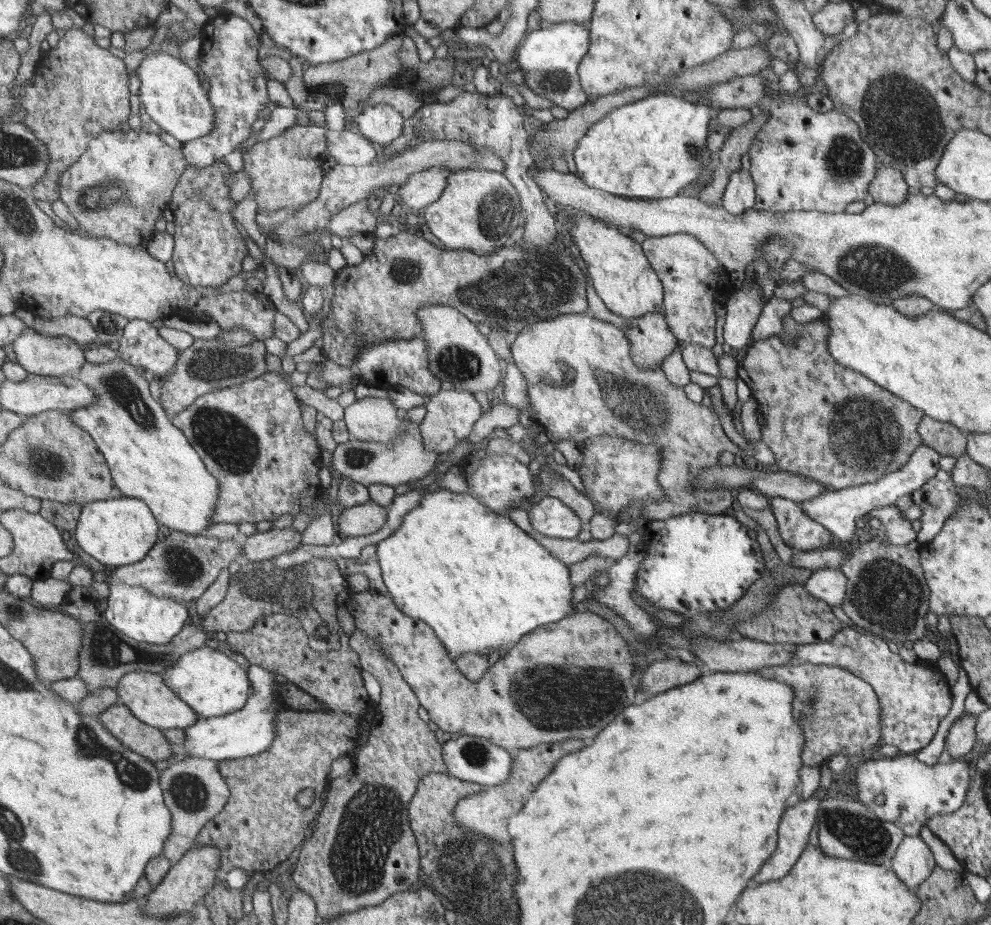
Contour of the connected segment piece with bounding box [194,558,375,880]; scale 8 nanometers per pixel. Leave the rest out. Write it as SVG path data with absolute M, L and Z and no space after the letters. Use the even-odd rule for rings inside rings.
M313 558L310 562L292 567L294 578L301 578L302 583L294 586L294 582L287 581L282 585L283 604L278 611L283 611L287 604L291 609L296 607L296 600L303 605L299 592L312 591L309 597L312 595L312 607L321 616L318 622L328 624L336 632L333 639L336 642L340 640L340 649L324 652L313 650L312 636L308 636L302 627L304 622L287 610L284 615L275 613L264 616L252 632L240 632L240 636L232 636L232 640L244 648L243 652L239 652L242 658L248 658L249 662L262 665L272 673L286 676L326 707L323 710L300 711L288 708L275 720L277 738L272 741L270 749L243 759L219 761L221 775L231 795L224 808L202 827L194 844L194 847L219 848L219 880L224 879L232 869L264 873L268 868L270 871L278 862L286 860L290 852L296 852L300 844L304 844L308 838L308 825L317 818L323 806L319 796L332 780L332 768L336 768L336 760L340 760L340 756L350 756L352 749L361 747L366 738L366 732L360 732L361 716L368 711L375 711L375 705L363 683L362 672L365 670L359 652L349 646L349 637L342 631L336 617L339 608L336 598L339 592L348 588L348 582L336 561L332 558ZM304 788L315 790L316 797L310 807L300 810L296 804L296 794Z

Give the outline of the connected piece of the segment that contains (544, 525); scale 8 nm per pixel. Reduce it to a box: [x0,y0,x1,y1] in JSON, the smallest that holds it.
[529,497,580,540]

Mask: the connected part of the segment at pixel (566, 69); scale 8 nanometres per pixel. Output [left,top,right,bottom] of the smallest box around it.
[514,22,591,111]

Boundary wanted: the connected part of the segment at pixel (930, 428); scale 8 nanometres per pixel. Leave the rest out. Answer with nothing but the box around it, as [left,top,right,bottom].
[918,415,967,459]

